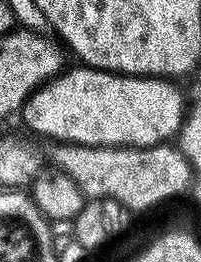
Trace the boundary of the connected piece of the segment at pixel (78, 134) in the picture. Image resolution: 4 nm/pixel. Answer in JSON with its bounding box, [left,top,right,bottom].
[21,67,185,148]

